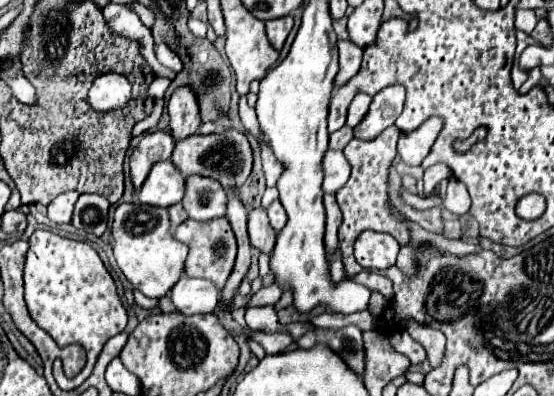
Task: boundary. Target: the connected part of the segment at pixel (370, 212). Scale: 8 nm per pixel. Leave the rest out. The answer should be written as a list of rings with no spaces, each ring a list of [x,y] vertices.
[[[388,127],[384,133],[380,133],[376,139],[372,141],[362,141],[362,139],[352,139],[346,147],[344,147],[344,157],[348,159],[348,163],[352,165],[352,177],[348,179],[348,183],[338,191],[336,199],[338,205],[342,209],[344,221],[338,229],[338,239],[340,239],[340,251],[342,251],[342,261],[346,267],[346,277],[352,277],[356,273],[362,271],[362,267],[356,263],[354,255],[352,255],[352,245],[356,241],[356,237],[364,231],[364,229],[374,229],[374,231],[384,231],[390,233],[392,237],[396,237],[398,241],[408,241],[408,229],[398,223],[390,213],[388,213],[388,195],[386,195],[386,179],[388,179],[388,167],[392,163],[392,159],[396,157],[396,143],[398,143],[400,131],[398,127]]]

